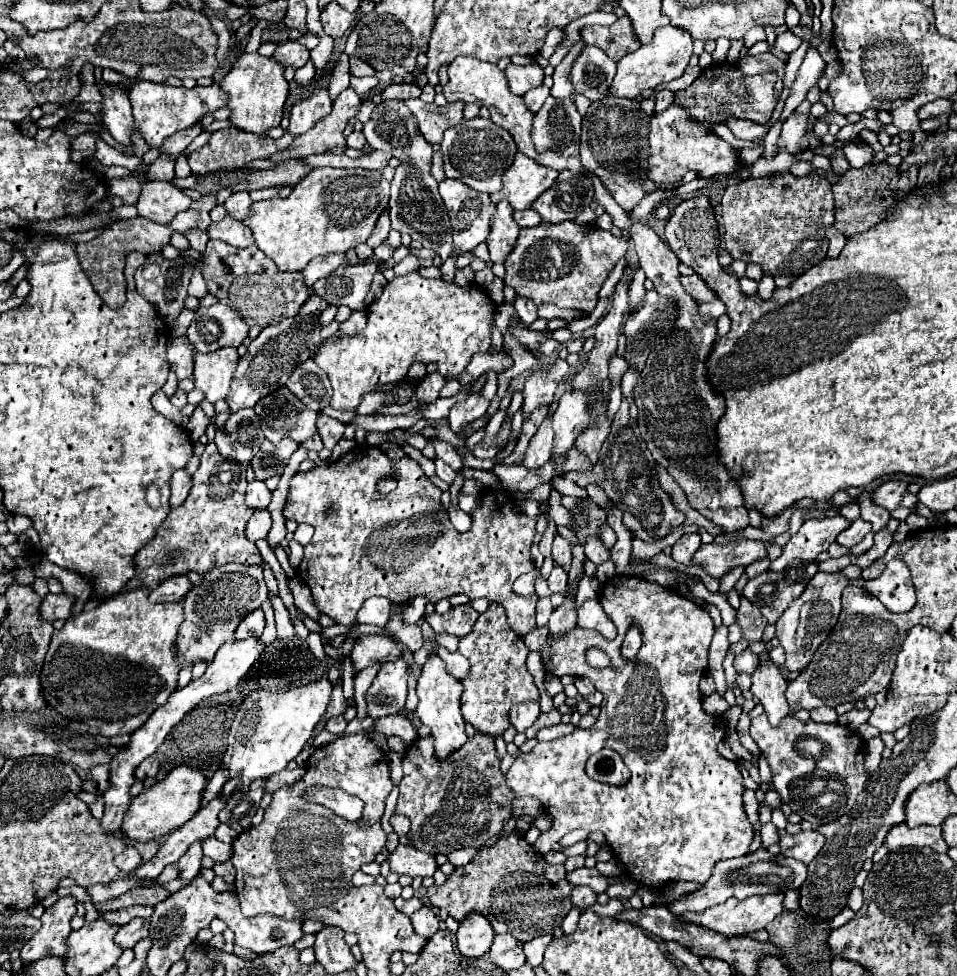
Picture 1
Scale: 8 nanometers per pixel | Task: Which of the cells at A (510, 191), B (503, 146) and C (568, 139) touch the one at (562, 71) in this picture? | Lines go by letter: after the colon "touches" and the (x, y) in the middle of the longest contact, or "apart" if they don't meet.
A: apart
B: apart
C: touches (559, 97)

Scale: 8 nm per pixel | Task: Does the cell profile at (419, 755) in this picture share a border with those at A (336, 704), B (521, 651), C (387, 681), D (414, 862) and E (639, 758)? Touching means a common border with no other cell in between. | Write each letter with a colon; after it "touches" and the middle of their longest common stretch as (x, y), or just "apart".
A: apart
B: touches (485, 735)
C: apart
D: touches (420, 850)
E: touches (509, 787)

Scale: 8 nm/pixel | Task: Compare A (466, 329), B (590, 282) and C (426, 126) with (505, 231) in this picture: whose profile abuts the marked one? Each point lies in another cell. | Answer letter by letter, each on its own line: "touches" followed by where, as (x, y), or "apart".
A: apart
B: touches (513, 245)
C: apart

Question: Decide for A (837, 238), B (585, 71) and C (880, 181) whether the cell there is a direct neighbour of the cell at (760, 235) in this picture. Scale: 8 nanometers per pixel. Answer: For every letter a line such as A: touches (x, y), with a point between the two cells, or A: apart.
A: touches (827, 240)
B: apart
C: touches (834, 204)

